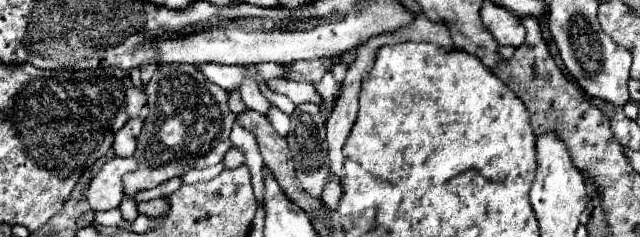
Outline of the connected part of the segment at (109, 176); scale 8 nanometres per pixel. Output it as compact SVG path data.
M114 157L104 163L88 187L88 203L94 211L108 211L120 205L122 175L136 171L138 163L134 157Z

